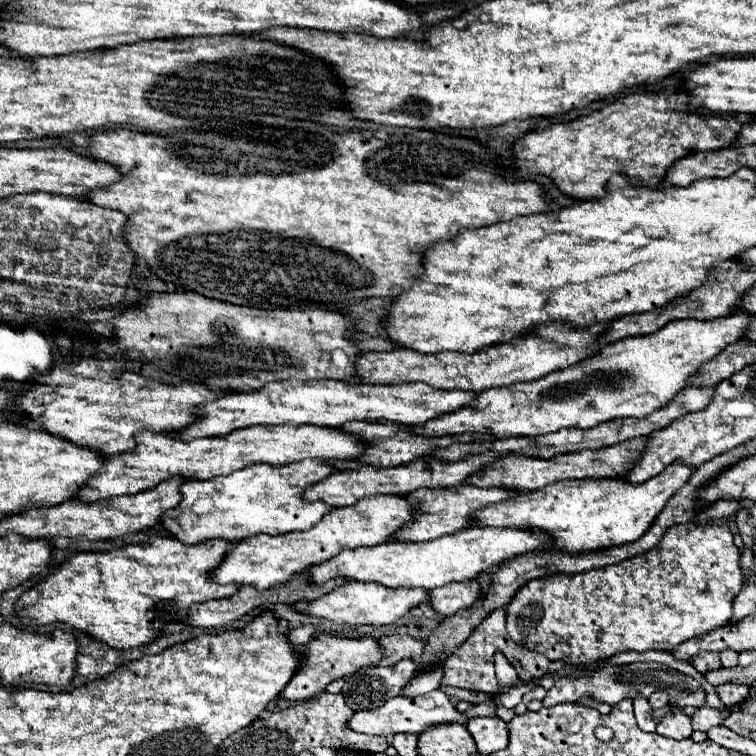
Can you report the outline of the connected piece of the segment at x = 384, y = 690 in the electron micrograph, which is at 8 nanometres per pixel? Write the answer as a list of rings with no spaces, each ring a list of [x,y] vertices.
[[[401,659],[391,667],[363,667],[345,677],[341,695],[353,711],[379,707],[401,693],[413,677],[415,667],[413,659]]]

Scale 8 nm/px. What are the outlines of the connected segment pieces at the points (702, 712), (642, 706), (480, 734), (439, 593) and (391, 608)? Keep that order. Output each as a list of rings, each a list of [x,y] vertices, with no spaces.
[[[709,705],[701,707],[695,715],[693,715],[693,729],[699,731],[707,731],[713,725],[721,725],[733,711],[735,707],[725,707],[725,709],[713,709]]]
[[[638,693],[633,699],[633,709],[635,709],[635,719],[637,719],[637,725],[643,729],[643,731],[655,731],[655,721],[651,717],[651,705],[646,697],[641,693]]]
[[[477,717],[467,721],[465,727],[471,733],[475,747],[481,753],[495,753],[507,747],[507,739],[509,739],[507,723],[503,723],[497,717]]]
[[[469,579],[461,583],[449,583],[447,587],[437,587],[429,593],[429,605],[435,613],[449,617],[451,613],[475,603],[479,595],[479,583],[475,579]]]
[[[347,581],[341,587],[335,587],[331,593],[311,601],[305,607],[305,615],[311,617],[321,617],[329,619],[335,623],[343,625],[391,625],[405,613],[409,613],[417,603],[427,601],[429,591],[419,591],[419,589],[395,589],[391,591],[389,587],[379,587],[377,583],[359,583],[359,581]]]

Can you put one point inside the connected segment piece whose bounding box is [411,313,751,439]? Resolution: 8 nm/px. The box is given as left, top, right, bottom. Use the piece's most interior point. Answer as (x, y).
(633, 377)

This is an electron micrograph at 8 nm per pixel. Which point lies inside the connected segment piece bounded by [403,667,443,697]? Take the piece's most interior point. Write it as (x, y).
(422, 682)

